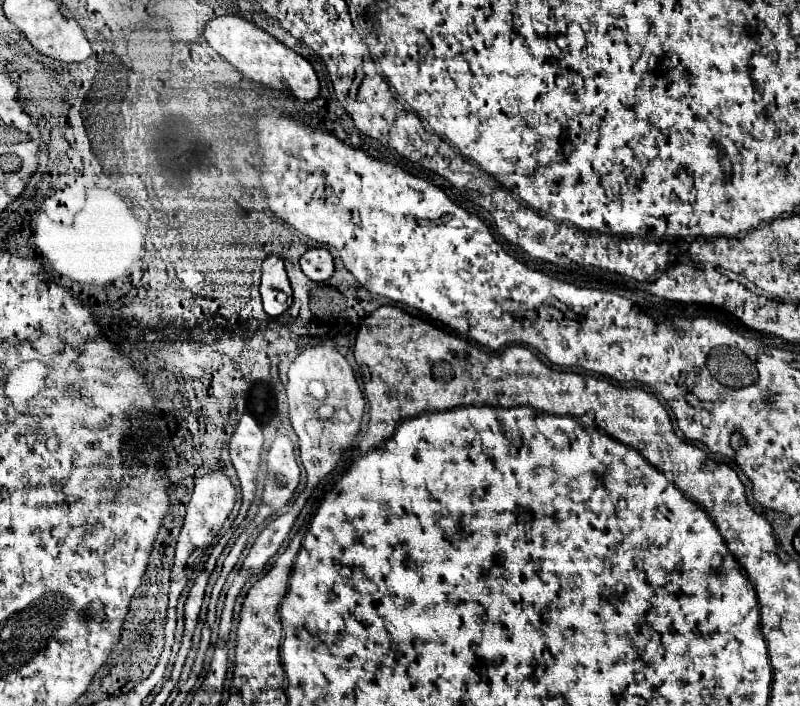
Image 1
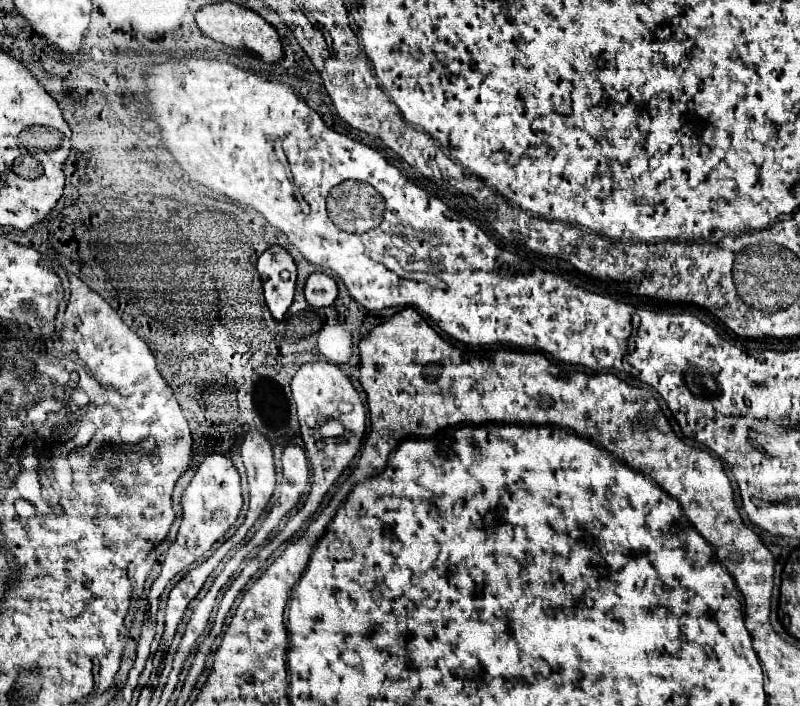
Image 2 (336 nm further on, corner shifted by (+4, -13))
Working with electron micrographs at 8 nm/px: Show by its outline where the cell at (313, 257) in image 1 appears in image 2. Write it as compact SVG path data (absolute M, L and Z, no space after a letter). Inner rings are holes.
M313 273L305 285L305 299L315 309L329 307L337 299L337 283L327 273Z

